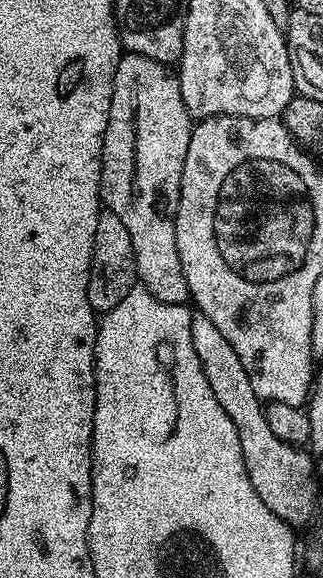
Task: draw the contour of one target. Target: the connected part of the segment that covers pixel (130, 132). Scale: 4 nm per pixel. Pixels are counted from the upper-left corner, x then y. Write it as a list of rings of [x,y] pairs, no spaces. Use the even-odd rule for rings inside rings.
[[[123,54],[114,78],[108,129],[102,135],[100,199],[105,210],[116,213],[116,217],[124,221],[124,229],[128,229],[132,237],[139,284],[160,301],[183,305],[189,304],[191,297],[176,249],[174,214],[180,201],[180,177],[184,173],[184,157],[188,157],[191,126],[192,116],[184,105],[177,74],[167,64],[152,61],[152,57]]]

